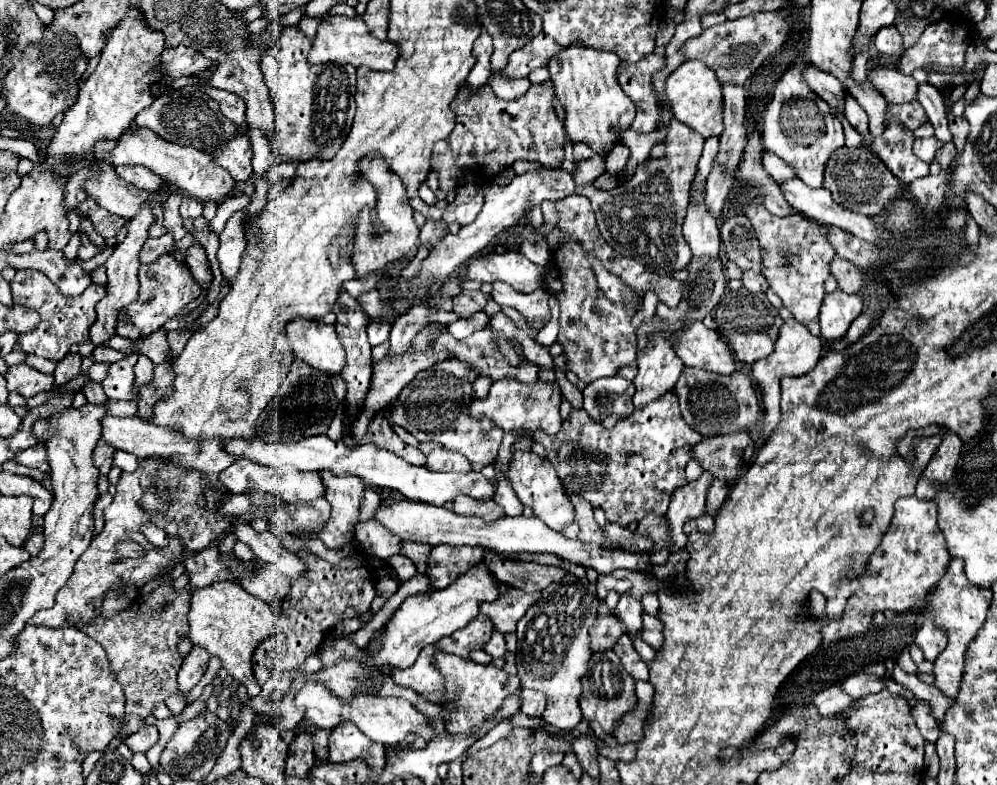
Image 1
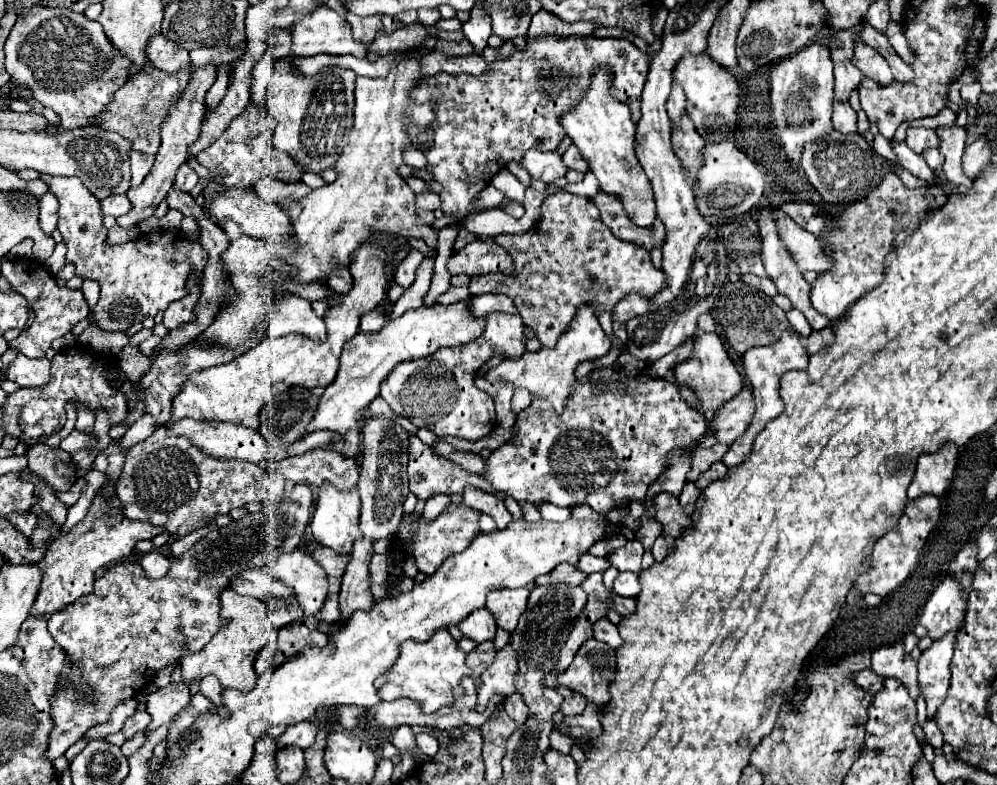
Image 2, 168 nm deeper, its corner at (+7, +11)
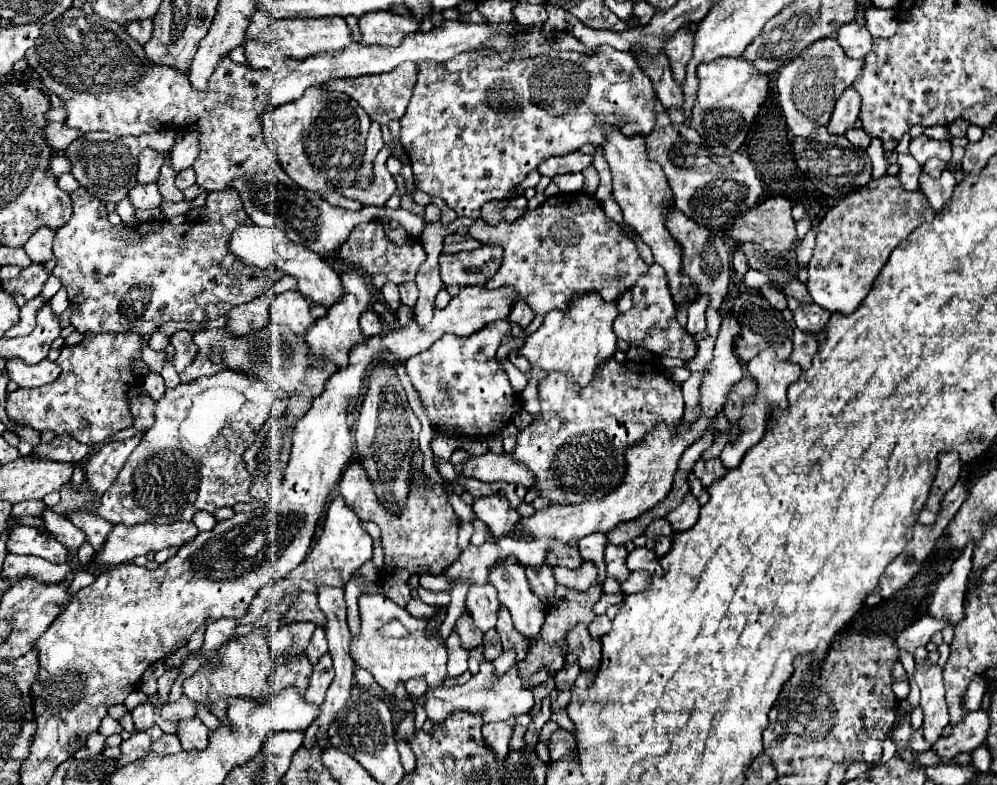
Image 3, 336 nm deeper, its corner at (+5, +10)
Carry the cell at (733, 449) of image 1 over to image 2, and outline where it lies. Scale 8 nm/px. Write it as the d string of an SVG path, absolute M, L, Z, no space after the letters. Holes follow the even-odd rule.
M742 388L740 394L736 394L730 402L726 402L720 408L720 414L714 418L714 438L726 446L730 446L738 436L744 434L754 414L754 400L752 390Z

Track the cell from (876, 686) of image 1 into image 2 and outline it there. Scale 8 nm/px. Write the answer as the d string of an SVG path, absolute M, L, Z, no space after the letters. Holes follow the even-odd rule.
M896 642L892 646L878 648L872 654L872 670L880 676L900 680L908 688L912 700L918 700L918 696L920 696L918 668L916 668L916 662L912 660L912 656L906 654L904 642Z

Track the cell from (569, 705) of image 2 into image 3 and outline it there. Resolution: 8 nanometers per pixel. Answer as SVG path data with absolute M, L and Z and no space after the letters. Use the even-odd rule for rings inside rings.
M566 663L564 669L562 669L558 675L554 675L554 679L556 679L556 689L558 689L558 691L570 691L570 687L574 685L574 681L576 681L578 675L580 675L578 663Z

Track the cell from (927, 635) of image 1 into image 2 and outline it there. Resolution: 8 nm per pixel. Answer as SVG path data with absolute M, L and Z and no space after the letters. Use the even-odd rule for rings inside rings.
M946 576L924 604L920 624L928 628L928 636L938 640L952 628L958 628L966 614L966 598L960 582L954 576Z

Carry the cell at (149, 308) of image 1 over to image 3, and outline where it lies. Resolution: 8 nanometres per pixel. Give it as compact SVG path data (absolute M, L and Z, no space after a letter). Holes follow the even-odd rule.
M78 187L72 197L72 217L66 225L56 231L54 237L54 275L62 279L70 301L76 303L76 311L70 323L80 333L152 333L166 321L210 321L226 315L232 307L252 301L254 297L266 293L280 277L278 271L254 269L238 263L238 259L226 249L230 233L250 221L244 211L240 193L236 189L222 193L208 193L206 209L208 215L202 223L184 223L174 227L168 221L153 221L135 227L114 226L108 221L108 211L102 201L92 197L86 189Z

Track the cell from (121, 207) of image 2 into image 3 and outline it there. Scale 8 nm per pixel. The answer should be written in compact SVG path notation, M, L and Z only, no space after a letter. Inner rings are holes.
M156 183L136 185L134 189L130 189L128 199L132 201L134 209L152 209L152 207L158 207L162 203L162 197L158 193L158 185Z

